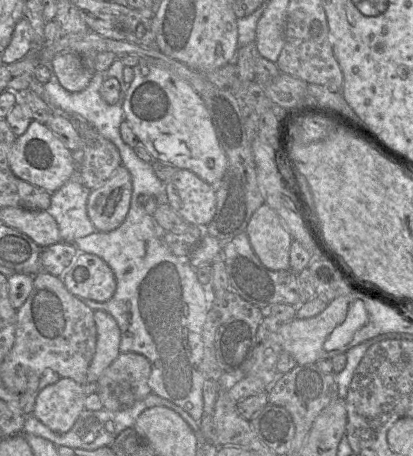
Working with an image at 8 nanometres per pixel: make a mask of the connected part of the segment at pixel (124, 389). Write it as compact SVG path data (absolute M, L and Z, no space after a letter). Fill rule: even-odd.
M120 353L96 383L98 388L114 396L122 408L128 408L151 393L148 386L150 371L150 362L143 355Z

